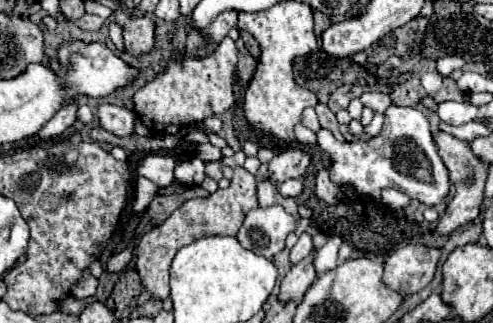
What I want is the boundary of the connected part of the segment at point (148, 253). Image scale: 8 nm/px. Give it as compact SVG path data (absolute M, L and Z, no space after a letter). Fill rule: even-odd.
M235 168L235 176L225 190L217 190L209 194L207 198L193 198L181 204L163 224L151 228L147 234L143 234L141 242L135 248L137 256L137 272L141 276L143 292L151 294L153 300L165 302L169 298L169 268L171 260L177 254L179 248L191 244L193 240L205 238L205 236L235 236L239 232L239 226L243 224L243 218L249 210L257 208L257 182L253 174L249 174L245 168Z

